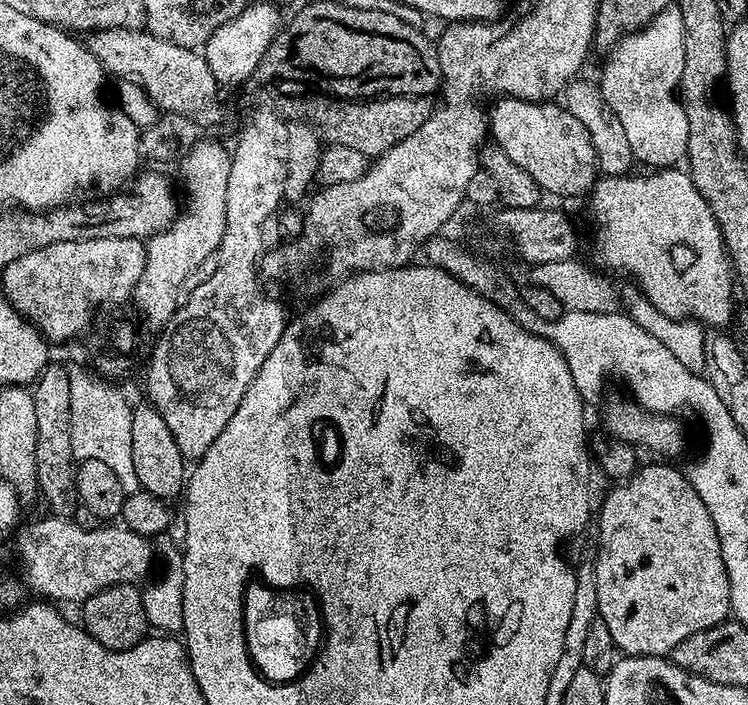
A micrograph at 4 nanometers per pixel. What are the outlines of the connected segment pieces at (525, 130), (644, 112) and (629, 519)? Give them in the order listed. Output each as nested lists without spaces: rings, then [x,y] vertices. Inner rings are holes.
[[[500,98],[490,108],[490,136],[513,162],[538,182],[545,192],[556,196],[591,193],[597,179],[597,159],[585,126],[556,102]]]
[[[672,5],[644,25],[639,32],[629,33],[609,51],[602,80],[599,81],[604,100],[617,115],[625,129],[634,159],[649,168],[668,170],[677,167],[685,159],[689,142],[689,122],[682,106],[678,91],[682,69],[685,66],[685,27],[682,26],[682,14],[677,5]]]
[[[656,462],[639,469],[629,480],[617,483],[616,488],[604,500],[600,508],[600,545],[594,555],[596,585],[598,586],[598,619],[606,622],[606,630],[610,630],[610,638],[614,638],[617,649],[624,656],[662,656],[667,657],[674,646],[681,644],[690,634],[698,634],[698,630],[706,630],[715,624],[723,624],[729,619],[732,603],[730,602],[730,578],[726,574],[726,562],[722,562],[722,546],[718,542],[718,530],[714,526],[714,518],[710,518],[710,510],[706,510],[706,502],[698,498],[698,490],[689,482],[683,471],[671,468],[671,463]]]

